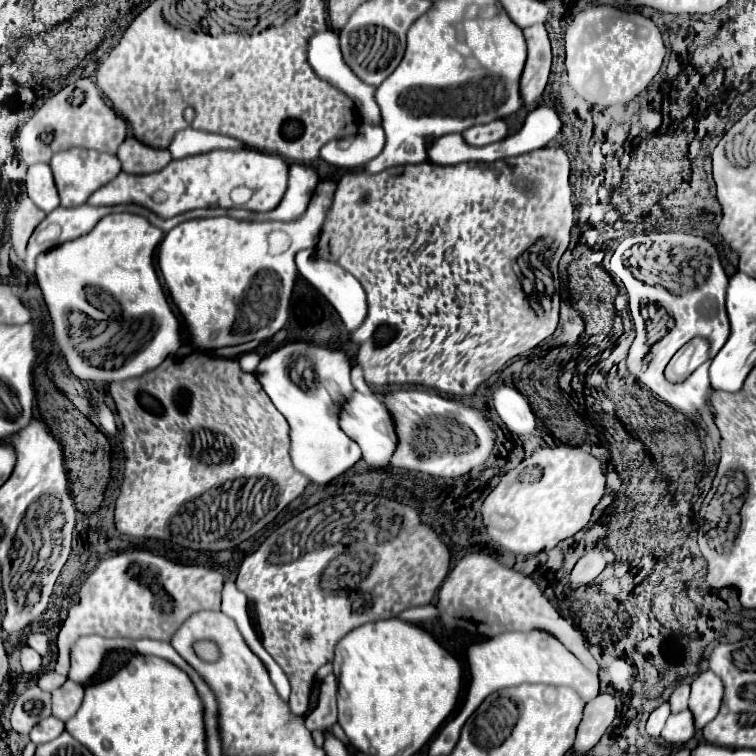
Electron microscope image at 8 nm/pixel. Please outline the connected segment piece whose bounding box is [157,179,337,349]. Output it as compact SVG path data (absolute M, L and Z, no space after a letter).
M325 179L323 183L319 183L307 211L295 219L295 221L237 221L233 217L207 217L207 219L191 219L191 221L183 221L179 223L177 227L173 227L161 241L159 245L159 255L161 259L159 261L159 269L163 273L163 279L169 287L169 293L171 293L171 299L175 301L179 313L183 315L189 331L191 331L191 345L195 349L219 349L219 347L227 347L227 345L239 345L239 343L245 343L245 341L253 341L253 339L269 339L273 337L285 323L287 323L287 317L289 317L289 303L291 303L291 293L293 293L293 285L295 285L295 279L297 279L297 267L295 267L295 255L301 251L301 249L307 249L307 247L315 247L317 241L319 241L319 235L321 235L321 227L323 227L323 221L325 221L325 215L331 207L331 199L333 199L333 193L337 189L337 183L333 179Z

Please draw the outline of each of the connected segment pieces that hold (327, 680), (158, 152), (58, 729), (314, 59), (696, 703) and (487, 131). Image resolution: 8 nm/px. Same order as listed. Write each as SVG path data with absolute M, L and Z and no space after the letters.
M332 672L323 679L321 689L319 689L319 703L317 709L313 709L305 717L305 727L309 731L323 729L327 725L337 723L337 694L338 681Z
M127 137L117 151L123 171L130 174L149 174L161 171L171 163L171 153L167 149L155 149L139 143L135 137Z
M47 717L43 721L39 721L33 729L31 729L31 741L33 743L47 743L47 741L53 741L55 737L59 737L61 733L65 731L65 723L59 721L57 717Z
M327 27L327 29L317 31L315 35L311 35L309 45L307 45L307 57L309 57L309 63L311 63L313 71L315 71L321 79L329 81L331 85L335 85L337 89L341 89L343 93L347 93L347 95L353 99L355 107L359 109L359 113L365 115L365 121L367 121L369 125L379 125L379 123L381 123L381 113L379 113L379 107L375 105L375 99L373 99L375 87L363 85L363 81L359 81L359 79L355 77L355 73L351 73L351 69L345 65L345 61L343 61L343 57L341 57L341 51L339 51L339 35L337 35L337 31L333 31L333 29Z
M713 671L701 673L691 683L691 699L689 709L695 717L695 727L703 729L715 715L719 713L719 705L723 699L723 681Z
M497 119L497 121L485 123L485 125L477 125L477 127L465 129L463 137L469 145L477 145L477 147L489 145L489 143L495 143L495 141L501 141L503 137L507 137L507 123L503 119Z

